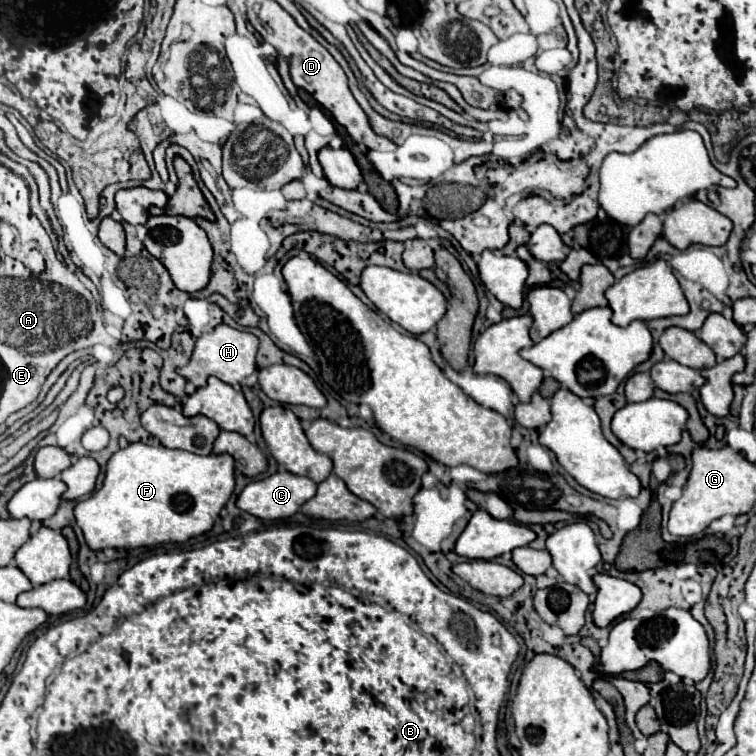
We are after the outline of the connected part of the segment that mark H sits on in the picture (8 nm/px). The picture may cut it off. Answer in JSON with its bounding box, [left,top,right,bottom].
[178,325,258,387]

